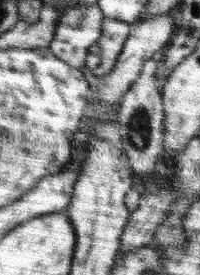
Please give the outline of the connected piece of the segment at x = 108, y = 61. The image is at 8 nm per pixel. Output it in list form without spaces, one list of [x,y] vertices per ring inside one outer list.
[[[104,17],[103,22],[101,24],[101,28],[103,29],[103,32],[101,32],[101,38],[99,38],[99,40],[97,40],[96,42],[96,44],[100,47],[101,50],[101,54],[99,55],[101,57],[101,63],[99,64],[99,66],[97,66],[97,68],[93,70],[93,72],[90,72],[86,67],[83,68],[85,73],[89,72],[90,74],[95,75],[96,77],[102,77],[103,75],[106,75],[107,73],[111,72],[111,69],[113,68],[113,65],[115,65],[115,61],[117,60],[119,53],[123,50],[125,41],[127,40],[127,37],[131,32],[131,24],[120,20],[115,20],[114,18]]]

